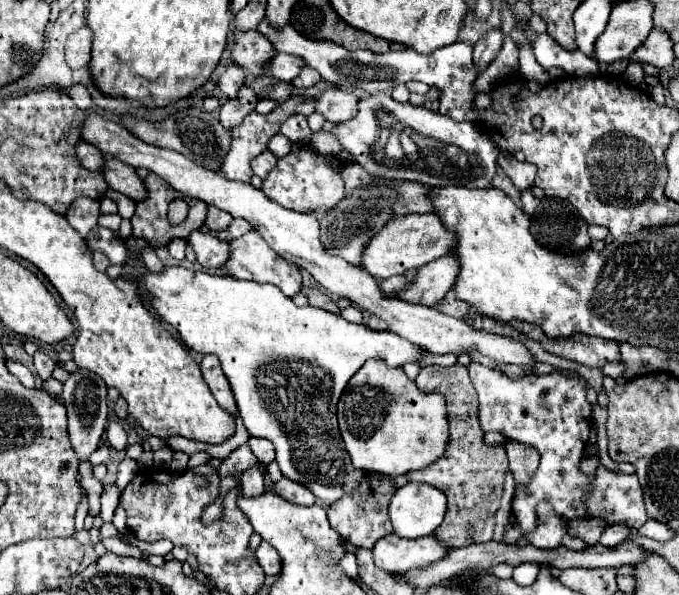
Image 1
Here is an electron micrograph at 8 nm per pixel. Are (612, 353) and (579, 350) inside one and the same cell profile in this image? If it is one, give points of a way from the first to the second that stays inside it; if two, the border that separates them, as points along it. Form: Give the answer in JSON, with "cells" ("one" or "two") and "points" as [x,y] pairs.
{"cells":"one","points":[[589,347]]}

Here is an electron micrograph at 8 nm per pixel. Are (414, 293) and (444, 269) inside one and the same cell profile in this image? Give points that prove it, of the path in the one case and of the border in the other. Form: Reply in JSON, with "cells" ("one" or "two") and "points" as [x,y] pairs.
{"cells":"one","points":[[424,279]]}

